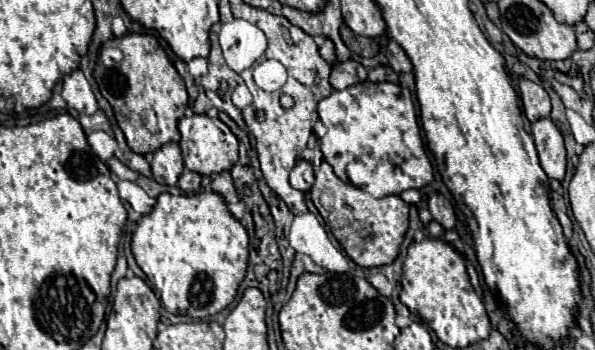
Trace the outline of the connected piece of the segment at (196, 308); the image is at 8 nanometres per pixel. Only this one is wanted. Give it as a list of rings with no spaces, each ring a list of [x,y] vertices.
[[[216,191],[192,195],[162,193],[152,213],[144,215],[134,231],[132,253],[158,289],[162,307],[168,313],[204,319],[234,301],[248,269],[248,233]]]

